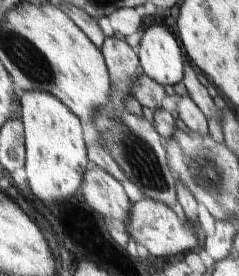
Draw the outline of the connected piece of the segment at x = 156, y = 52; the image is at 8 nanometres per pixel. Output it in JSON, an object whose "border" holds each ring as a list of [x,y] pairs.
{"border":[[[152,25],[142,34],[138,59],[143,73],[158,85],[176,85],[184,77],[184,53],[164,25]]]}

